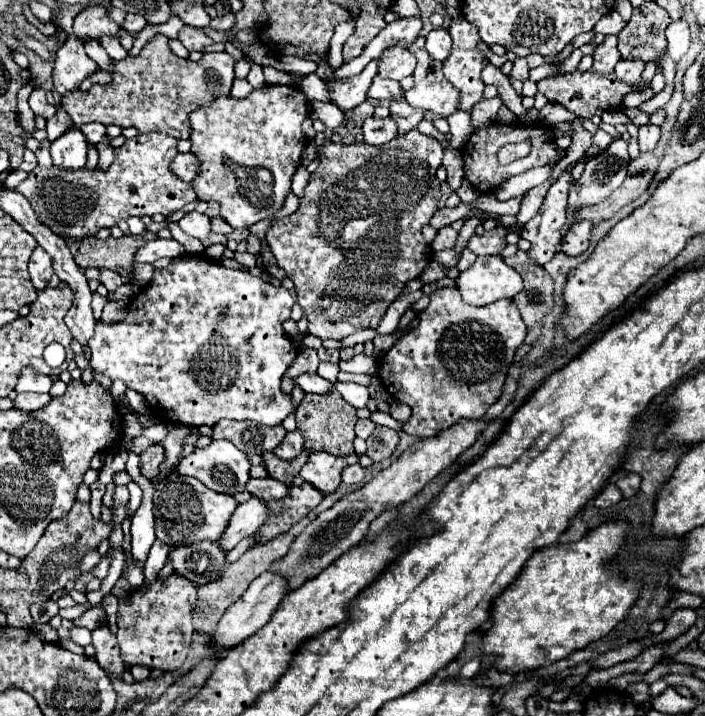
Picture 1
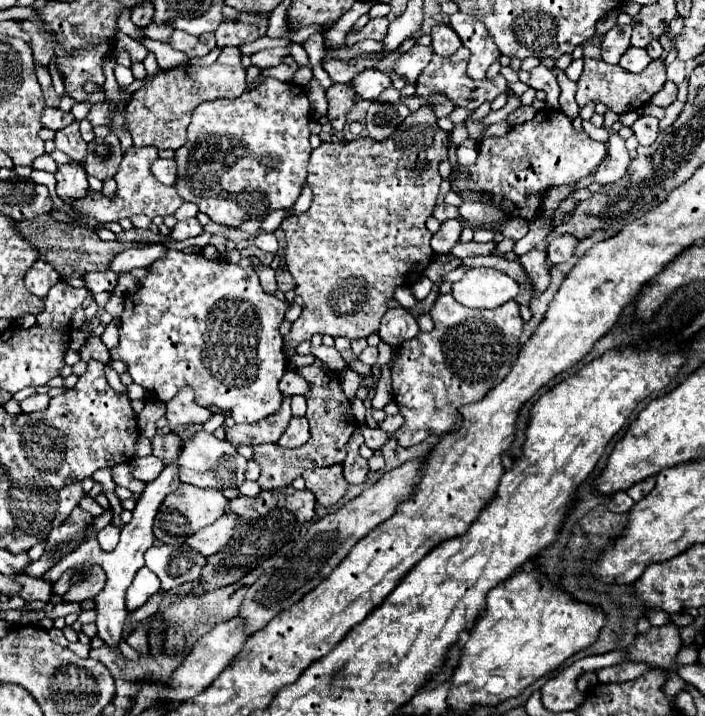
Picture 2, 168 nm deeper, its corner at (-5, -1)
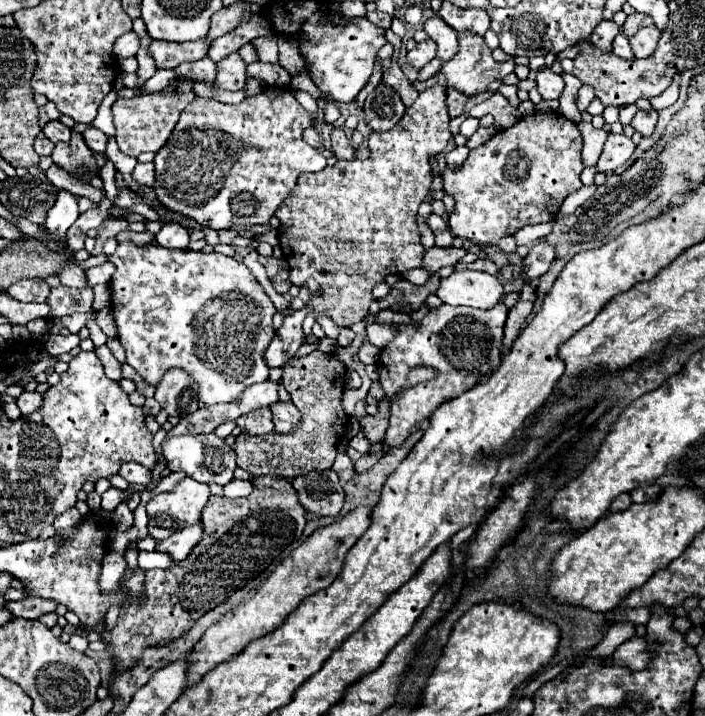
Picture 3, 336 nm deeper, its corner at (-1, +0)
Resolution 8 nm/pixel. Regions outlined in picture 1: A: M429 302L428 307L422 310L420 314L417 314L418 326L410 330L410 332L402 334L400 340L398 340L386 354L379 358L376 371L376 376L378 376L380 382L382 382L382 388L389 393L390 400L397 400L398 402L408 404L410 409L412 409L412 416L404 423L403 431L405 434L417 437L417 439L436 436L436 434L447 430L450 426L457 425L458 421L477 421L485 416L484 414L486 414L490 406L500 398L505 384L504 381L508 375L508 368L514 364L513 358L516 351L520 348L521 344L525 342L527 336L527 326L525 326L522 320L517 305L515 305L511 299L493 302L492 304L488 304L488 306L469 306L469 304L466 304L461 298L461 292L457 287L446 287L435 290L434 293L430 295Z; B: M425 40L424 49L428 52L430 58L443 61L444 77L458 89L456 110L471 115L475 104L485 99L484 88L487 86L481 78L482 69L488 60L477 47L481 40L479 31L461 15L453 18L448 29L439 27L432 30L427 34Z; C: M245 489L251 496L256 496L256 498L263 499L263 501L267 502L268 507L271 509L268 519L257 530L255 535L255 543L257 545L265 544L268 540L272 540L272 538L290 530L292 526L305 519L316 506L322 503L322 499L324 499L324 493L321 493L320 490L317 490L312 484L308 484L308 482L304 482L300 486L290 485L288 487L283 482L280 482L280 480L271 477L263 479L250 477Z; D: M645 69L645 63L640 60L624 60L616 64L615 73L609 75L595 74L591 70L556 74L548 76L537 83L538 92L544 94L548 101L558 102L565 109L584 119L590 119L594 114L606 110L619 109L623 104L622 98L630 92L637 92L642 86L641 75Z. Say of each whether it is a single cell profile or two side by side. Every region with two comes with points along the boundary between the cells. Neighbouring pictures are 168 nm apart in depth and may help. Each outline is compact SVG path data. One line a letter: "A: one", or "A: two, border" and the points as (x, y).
A: one
B: two, border (447, 29), (451, 38), (451, 46), (447, 57), (443, 61)
C: two, border (289, 487), (287, 494), (282, 499), (268, 499), (266, 501)
D: two, border (615, 73), (619, 79), (629, 85), (640, 82)

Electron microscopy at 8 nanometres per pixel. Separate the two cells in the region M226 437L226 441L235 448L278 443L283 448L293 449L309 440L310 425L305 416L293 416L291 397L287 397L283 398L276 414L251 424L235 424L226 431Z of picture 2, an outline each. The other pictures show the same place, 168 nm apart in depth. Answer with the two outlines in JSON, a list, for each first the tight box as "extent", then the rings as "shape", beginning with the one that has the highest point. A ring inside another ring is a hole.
[{"extent":[226,397,291,448],"shape":[[[291,397],[283,398],[280,411],[266,419],[251,424],[235,424],[226,431],[226,441],[235,448],[243,445],[257,446],[264,443],[277,443],[284,435],[291,418]]]},{"extent":[278,416,310,449],"shape":[[[294,416],[291,418],[284,435],[281,435],[278,445],[283,448],[293,449],[304,445],[310,437],[310,425],[308,420],[303,417]]]}]

